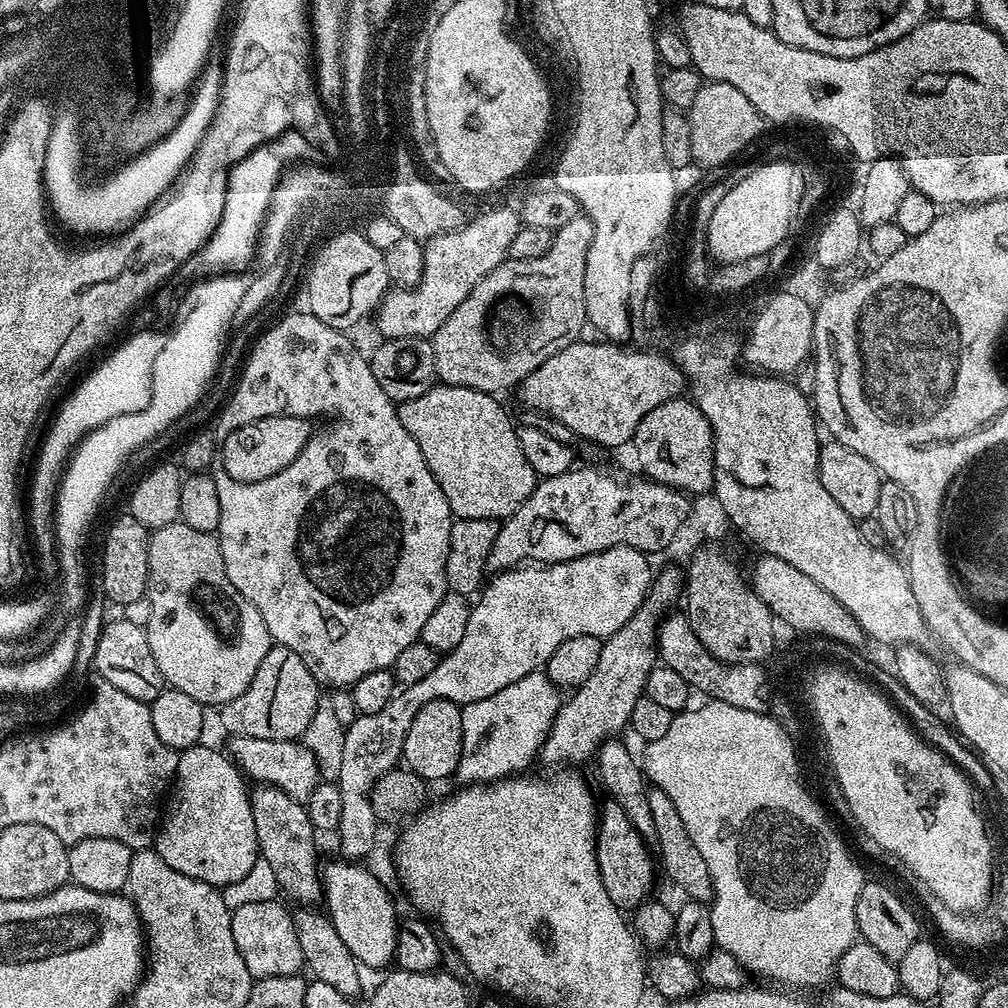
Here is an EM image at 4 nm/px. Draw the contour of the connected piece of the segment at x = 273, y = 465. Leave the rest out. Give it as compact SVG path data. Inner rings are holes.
M271 416L258 418L246 426L238 426L218 448L218 464L238 482L258 482L270 478L290 466L306 446L309 421L302 416Z

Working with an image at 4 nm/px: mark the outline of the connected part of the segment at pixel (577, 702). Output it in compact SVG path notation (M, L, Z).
M666 568L657 573L642 606L625 626L604 640L594 674L590 674L590 678L561 703L548 737L540 748L541 761L552 764L548 766L560 766L565 762L580 766L576 764L591 761L606 740L613 739L623 728L629 727L634 705L640 696L645 695L650 670L658 664L659 618L666 610L663 608L674 603L679 592L681 595L683 586L681 569L679 572L676 568Z

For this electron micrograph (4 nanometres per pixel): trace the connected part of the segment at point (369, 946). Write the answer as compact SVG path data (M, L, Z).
M336 858L333 864L323 865L322 883L322 900L325 905L328 903L326 915L332 921L334 930L338 930L342 942L346 942L346 950L350 950L357 964L365 969L387 969L396 955L398 915L392 905L393 893L384 888L363 863L349 862L343 858Z

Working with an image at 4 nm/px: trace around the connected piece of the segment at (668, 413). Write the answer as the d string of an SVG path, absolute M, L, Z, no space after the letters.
M677 398L654 406L630 441L636 447L639 471L649 480L677 488L685 494L711 493L716 482L716 446L710 422L702 410L688 398Z

